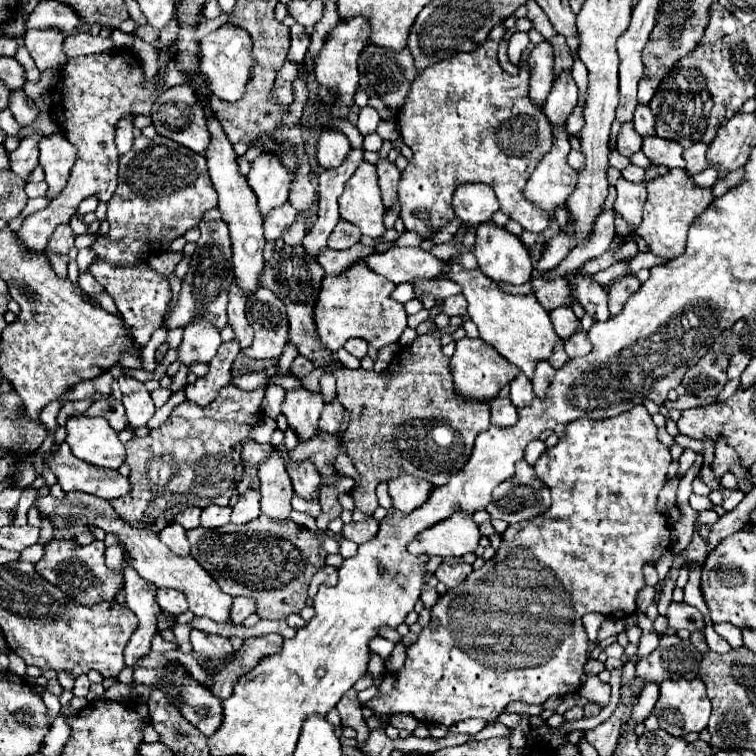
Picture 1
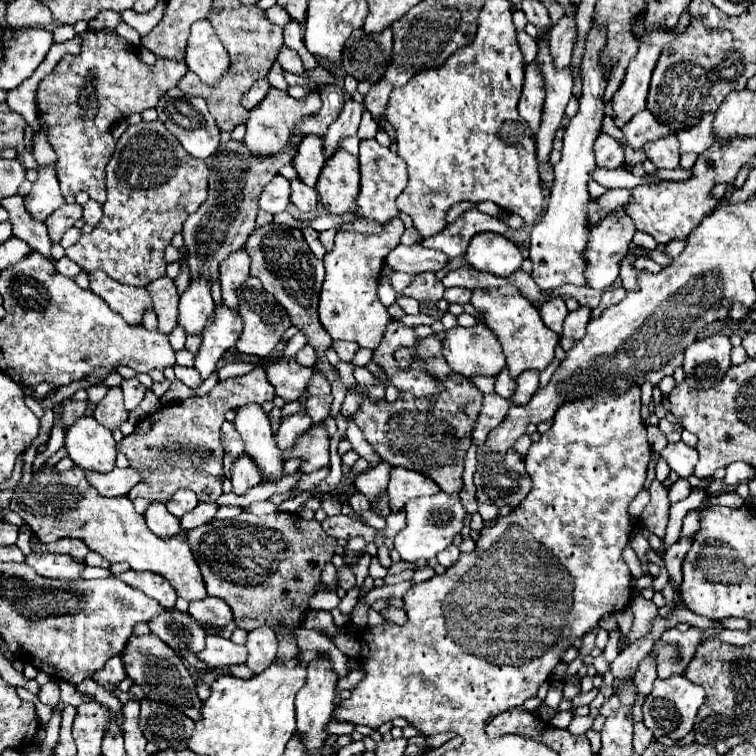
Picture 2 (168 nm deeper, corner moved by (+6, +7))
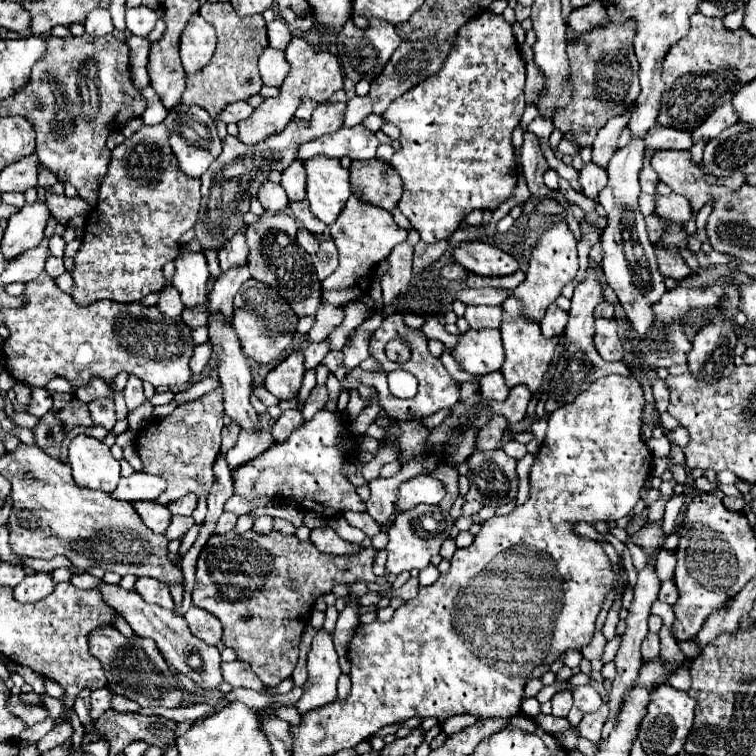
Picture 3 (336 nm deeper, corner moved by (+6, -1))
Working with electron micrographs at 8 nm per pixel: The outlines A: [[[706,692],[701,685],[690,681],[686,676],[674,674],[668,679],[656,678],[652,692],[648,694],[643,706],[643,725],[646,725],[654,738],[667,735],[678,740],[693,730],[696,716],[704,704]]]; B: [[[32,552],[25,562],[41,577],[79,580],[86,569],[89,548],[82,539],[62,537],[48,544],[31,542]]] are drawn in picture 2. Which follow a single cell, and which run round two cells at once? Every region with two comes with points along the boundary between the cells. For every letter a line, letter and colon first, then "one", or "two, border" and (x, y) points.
A: one
B: two, border (32, 552), (51, 551), (66, 553), (84, 560)

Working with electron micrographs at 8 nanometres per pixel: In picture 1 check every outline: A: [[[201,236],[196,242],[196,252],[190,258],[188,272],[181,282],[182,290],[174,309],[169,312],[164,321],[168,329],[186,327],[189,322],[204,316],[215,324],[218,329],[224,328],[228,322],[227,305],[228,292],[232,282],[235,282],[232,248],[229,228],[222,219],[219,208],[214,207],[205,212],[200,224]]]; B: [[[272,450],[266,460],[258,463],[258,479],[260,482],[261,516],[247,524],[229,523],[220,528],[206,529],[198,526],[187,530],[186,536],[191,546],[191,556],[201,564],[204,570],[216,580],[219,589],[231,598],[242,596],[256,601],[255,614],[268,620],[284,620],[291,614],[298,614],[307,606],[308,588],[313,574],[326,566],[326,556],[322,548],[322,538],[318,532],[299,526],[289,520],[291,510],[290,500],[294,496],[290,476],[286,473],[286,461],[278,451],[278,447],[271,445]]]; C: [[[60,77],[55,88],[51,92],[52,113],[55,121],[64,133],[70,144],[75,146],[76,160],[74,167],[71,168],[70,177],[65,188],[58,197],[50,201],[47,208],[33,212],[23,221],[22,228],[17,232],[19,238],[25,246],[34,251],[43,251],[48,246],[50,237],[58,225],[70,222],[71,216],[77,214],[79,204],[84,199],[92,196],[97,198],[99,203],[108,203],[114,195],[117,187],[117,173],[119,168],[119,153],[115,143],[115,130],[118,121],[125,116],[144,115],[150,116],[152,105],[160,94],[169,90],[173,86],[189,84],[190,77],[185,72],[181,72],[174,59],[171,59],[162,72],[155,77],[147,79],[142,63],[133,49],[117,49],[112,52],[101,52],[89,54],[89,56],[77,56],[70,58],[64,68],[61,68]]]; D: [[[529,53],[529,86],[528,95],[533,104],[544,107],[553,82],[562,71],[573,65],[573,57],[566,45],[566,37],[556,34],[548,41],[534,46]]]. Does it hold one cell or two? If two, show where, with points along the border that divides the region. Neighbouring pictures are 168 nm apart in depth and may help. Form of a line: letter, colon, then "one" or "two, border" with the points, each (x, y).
A: one
B: two, border (261, 515), (267, 515), (280, 521), (289, 521)
C: one
D: two, border (548, 41), (552, 49), (553, 73), (556, 77)

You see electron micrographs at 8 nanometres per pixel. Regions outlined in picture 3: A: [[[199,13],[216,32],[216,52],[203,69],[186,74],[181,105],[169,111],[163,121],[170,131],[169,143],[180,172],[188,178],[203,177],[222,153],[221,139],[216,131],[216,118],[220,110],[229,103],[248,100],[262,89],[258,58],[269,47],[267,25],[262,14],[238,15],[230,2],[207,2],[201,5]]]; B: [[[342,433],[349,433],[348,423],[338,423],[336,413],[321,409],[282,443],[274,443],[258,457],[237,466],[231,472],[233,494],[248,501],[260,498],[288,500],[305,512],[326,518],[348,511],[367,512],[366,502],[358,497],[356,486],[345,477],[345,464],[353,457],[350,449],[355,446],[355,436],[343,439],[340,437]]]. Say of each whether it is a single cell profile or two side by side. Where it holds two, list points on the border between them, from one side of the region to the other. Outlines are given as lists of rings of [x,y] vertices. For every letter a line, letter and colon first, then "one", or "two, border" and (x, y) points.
A: two, border (181, 104), (196, 104), (215, 119)
B: one

